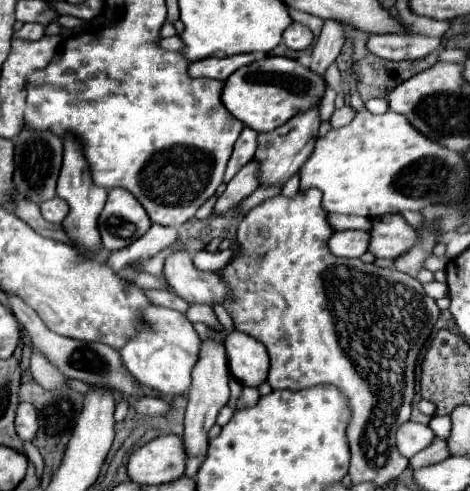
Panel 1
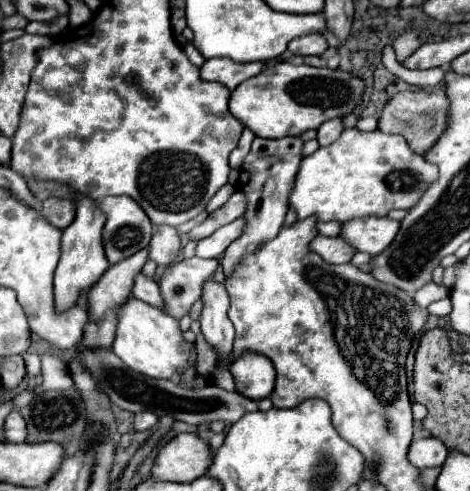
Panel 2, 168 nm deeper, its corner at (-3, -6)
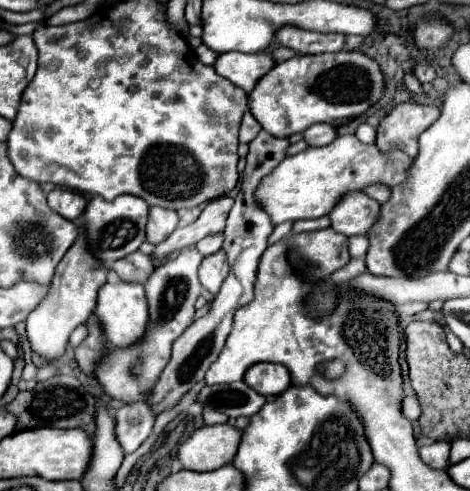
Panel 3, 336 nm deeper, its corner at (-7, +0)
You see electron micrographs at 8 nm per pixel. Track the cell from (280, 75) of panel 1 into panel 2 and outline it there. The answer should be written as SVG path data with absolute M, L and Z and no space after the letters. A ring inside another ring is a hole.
M277 61L267 65L255 79L243 81L231 93L229 109L257 137L281 139L287 135L301 135L307 129L317 129L321 123L335 117L347 117L361 103L363 91L365 83L343 69Z

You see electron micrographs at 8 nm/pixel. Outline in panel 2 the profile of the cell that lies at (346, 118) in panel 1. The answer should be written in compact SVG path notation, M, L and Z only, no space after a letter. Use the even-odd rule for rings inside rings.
M331 119L327 123L323 123L319 129L317 129L317 141L321 147L327 147L331 145L333 141L337 141L337 137L341 135L343 131L343 121L341 119Z

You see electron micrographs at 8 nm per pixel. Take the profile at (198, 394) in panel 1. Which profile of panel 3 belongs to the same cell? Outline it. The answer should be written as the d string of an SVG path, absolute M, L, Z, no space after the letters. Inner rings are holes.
M223 251L205 257L203 263L199 265L199 281L203 289L207 289L213 295L219 293L225 277L227 277L227 261L223 257Z

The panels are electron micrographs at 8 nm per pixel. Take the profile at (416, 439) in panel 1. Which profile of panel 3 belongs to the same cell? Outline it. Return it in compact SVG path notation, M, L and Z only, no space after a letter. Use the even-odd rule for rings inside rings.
M435 441L431 445L423 445L419 449L419 455L423 463L427 463L433 469L447 469L447 457L449 457L451 445L447 441Z

